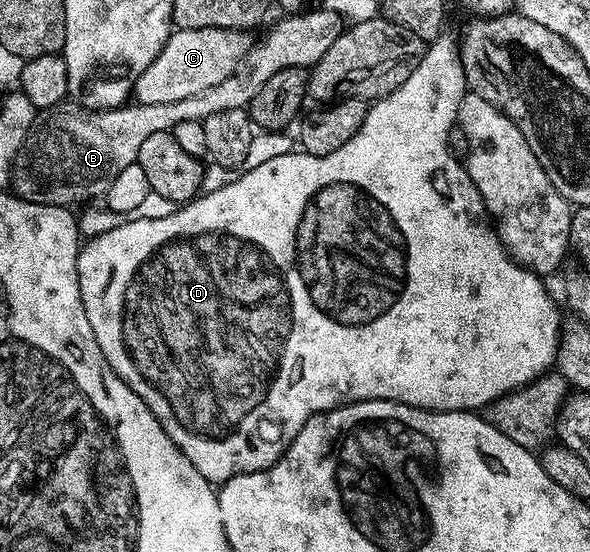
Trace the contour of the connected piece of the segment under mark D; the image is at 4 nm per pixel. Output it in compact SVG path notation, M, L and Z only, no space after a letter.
M449 34L437 36L429 41L426 53L420 58L419 65L414 69L408 80L399 89L388 92L387 96L373 101L367 107L366 117L356 130L356 134L340 150L336 150L327 156L309 156L304 151L293 150L276 157L270 162L264 162L255 169L245 169L238 180L222 189L207 192L196 196L193 200L175 207L169 217L144 218L143 220L125 219L121 226L101 233L96 237L96 244L92 245L90 252L79 251L78 254L78 285L84 302L84 310L88 314L88 323L95 332L94 337L112 370L122 379L135 394L148 406L172 442L192 462L192 466L201 468L204 478L215 486L221 486L234 476L263 472L265 468L271 468L275 462L288 450L291 442L300 434L302 428L314 416L321 412L330 412L333 408L340 408L343 404L356 404L359 400L391 400L397 404L407 404L413 408L423 408L429 412L465 412L467 410L482 410L493 400L498 400L508 392L515 392L517 388L523 388L533 384L539 376L543 375L551 367L555 354L560 345L560 328L558 330L558 308L554 305L552 297L546 293L543 277L538 273L523 268L506 252L506 247L498 240L498 234L494 231L493 223L486 211L482 196L476 190L476 186L470 181L466 173L466 165L450 153L448 146L448 134L456 127L460 102L468 94L466 86L466 74L462 65L462 53L457 39Z

